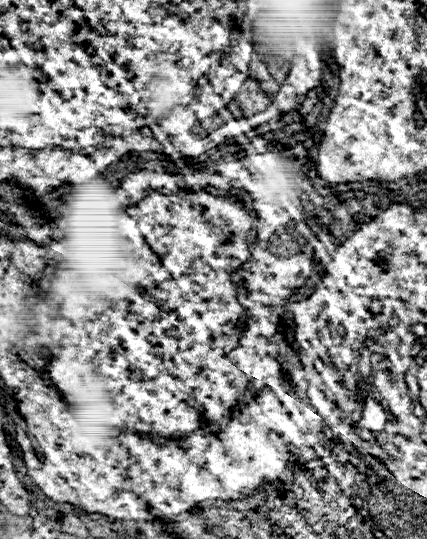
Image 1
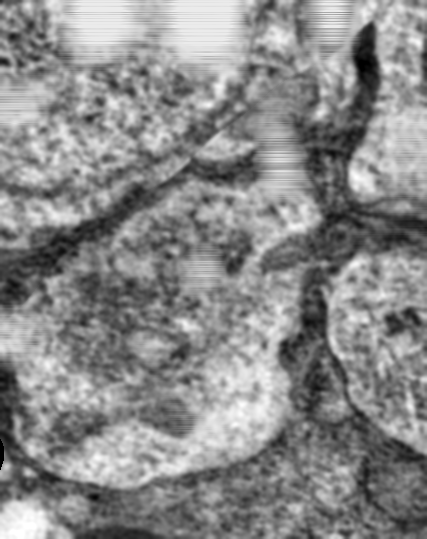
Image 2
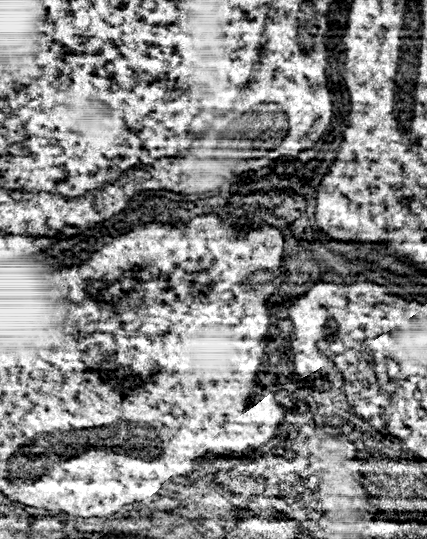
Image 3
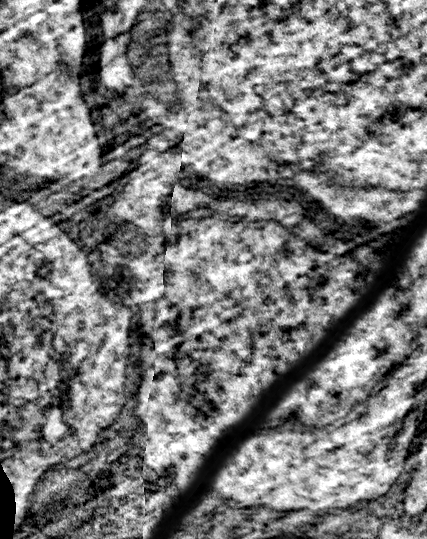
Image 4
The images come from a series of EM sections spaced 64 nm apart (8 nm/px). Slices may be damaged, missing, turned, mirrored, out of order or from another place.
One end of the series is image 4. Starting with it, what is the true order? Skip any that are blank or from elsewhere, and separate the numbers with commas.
4, 1, 2, 3

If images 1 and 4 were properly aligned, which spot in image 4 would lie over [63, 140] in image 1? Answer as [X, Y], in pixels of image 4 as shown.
[366, 180]

